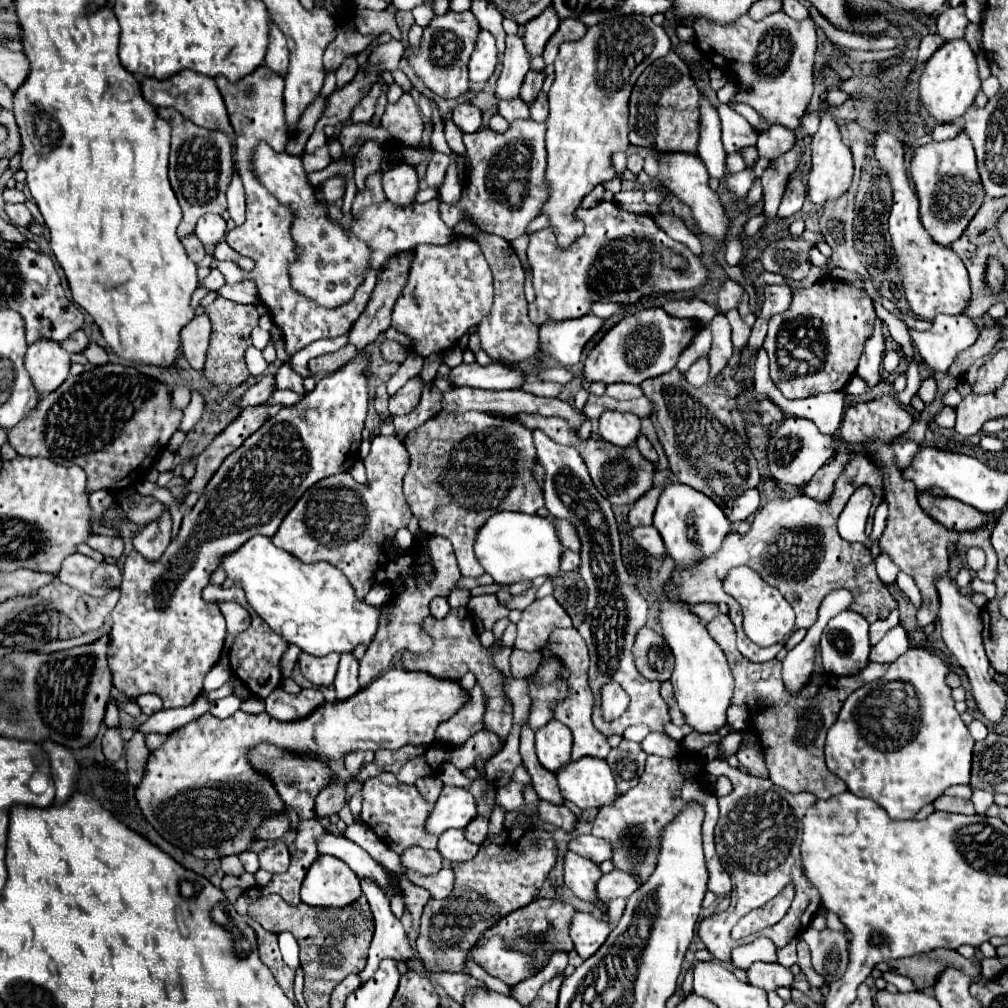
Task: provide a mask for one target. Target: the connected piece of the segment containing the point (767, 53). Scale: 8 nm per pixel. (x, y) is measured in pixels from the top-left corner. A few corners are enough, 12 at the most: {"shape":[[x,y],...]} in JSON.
{"shape":[[813,18],[693,20],[697,48],[741,82],[735,102],[799,128]]}

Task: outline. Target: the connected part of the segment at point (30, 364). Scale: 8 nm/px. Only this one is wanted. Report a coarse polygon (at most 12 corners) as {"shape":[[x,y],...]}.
{"shape":[[59,342],[29,344],[25,368],[39,394],[61,386],[69,354]]}

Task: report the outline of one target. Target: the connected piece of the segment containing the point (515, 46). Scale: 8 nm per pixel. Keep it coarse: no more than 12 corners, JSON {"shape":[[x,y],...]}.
{"shape":[[507,36],[495,98],[515,100],[529,56],[521,36]]}

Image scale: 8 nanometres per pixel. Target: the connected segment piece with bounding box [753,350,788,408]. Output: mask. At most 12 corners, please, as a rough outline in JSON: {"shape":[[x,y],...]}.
{"shape":[[765,350],[755,356],[753,384],[757,394],[773,400],[779,408],[788,400],[769,375]]}

